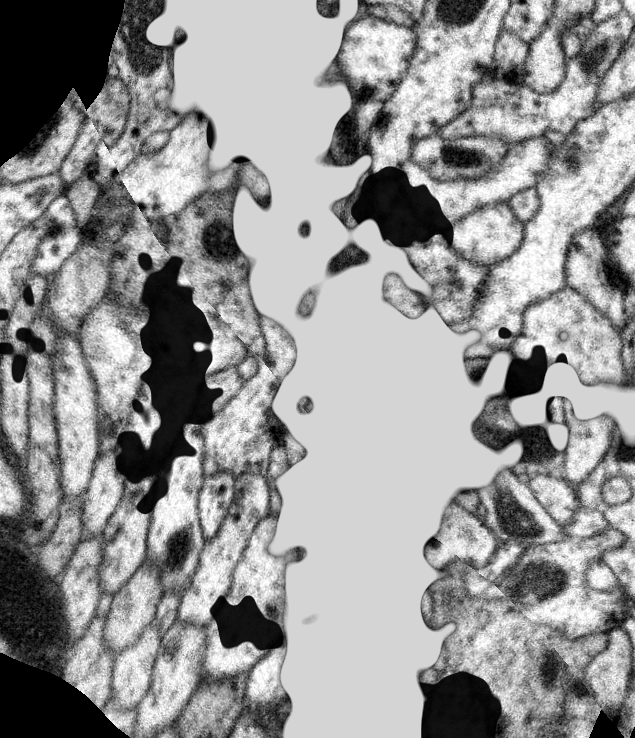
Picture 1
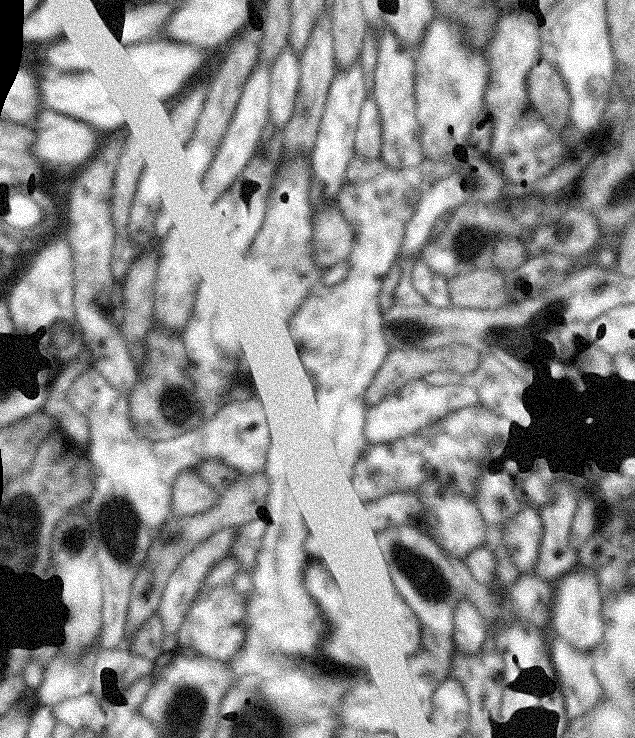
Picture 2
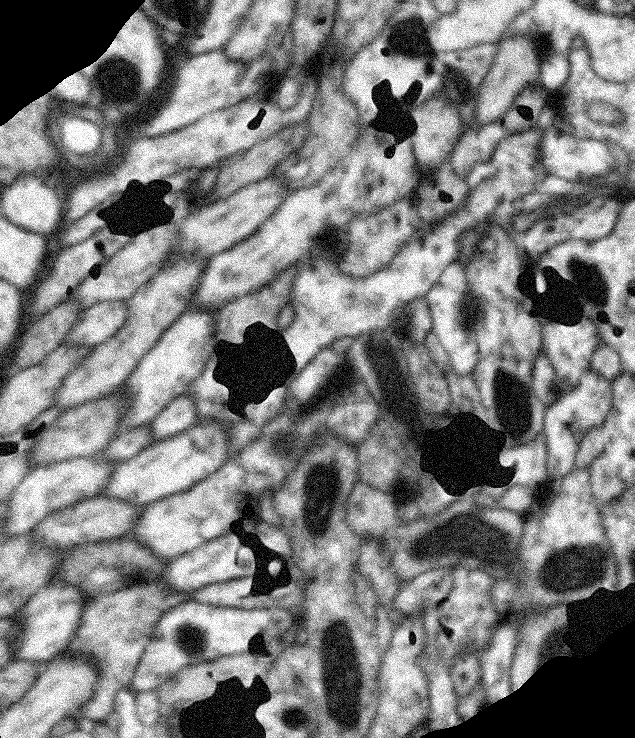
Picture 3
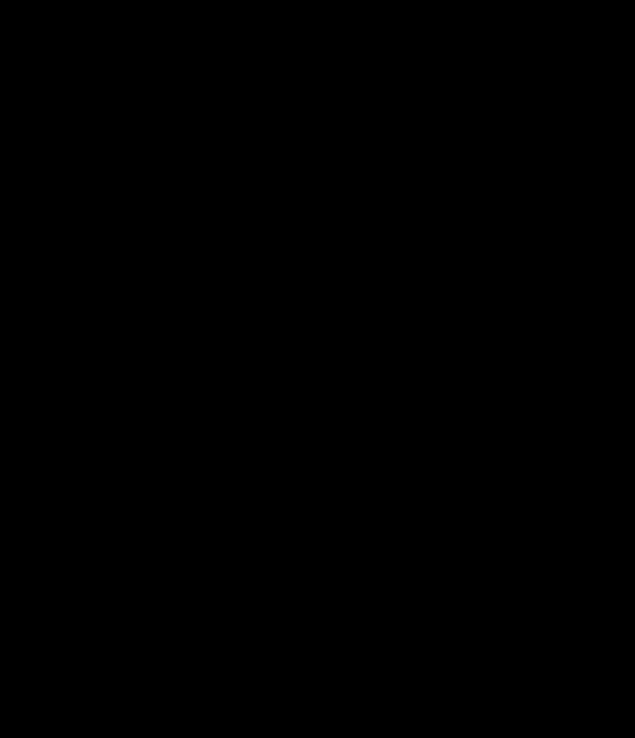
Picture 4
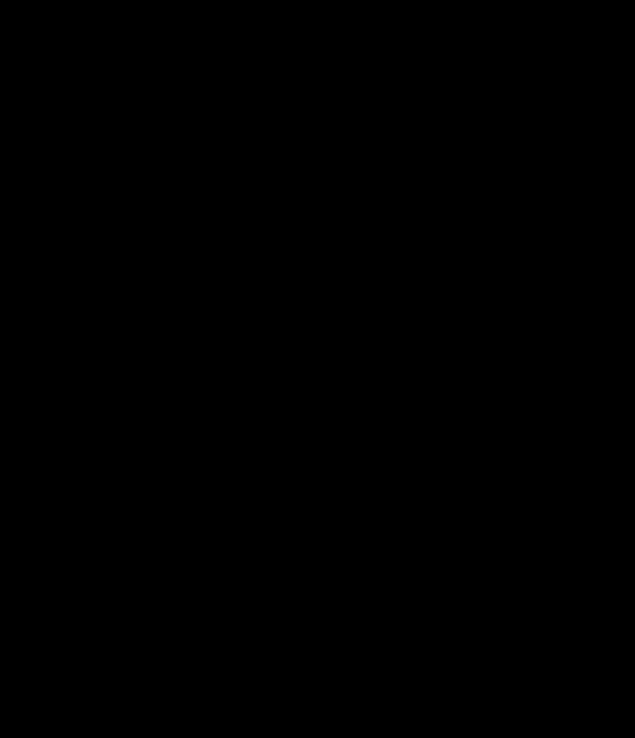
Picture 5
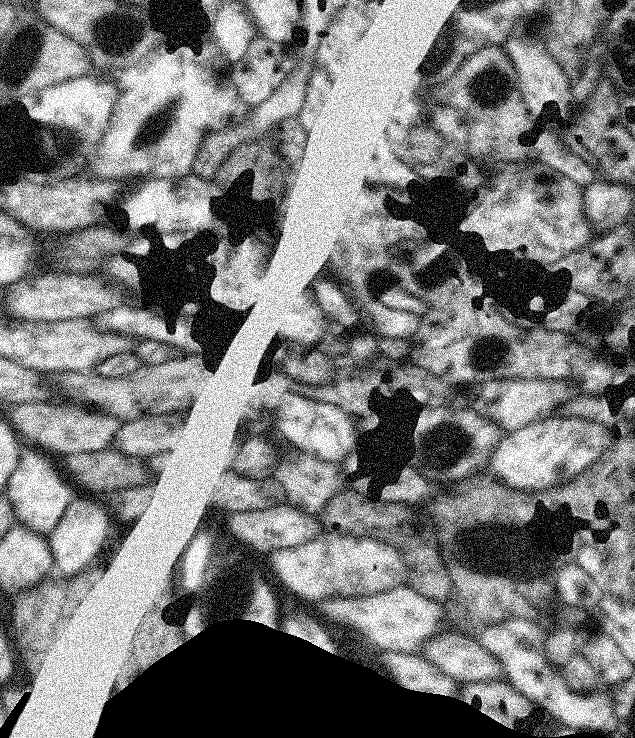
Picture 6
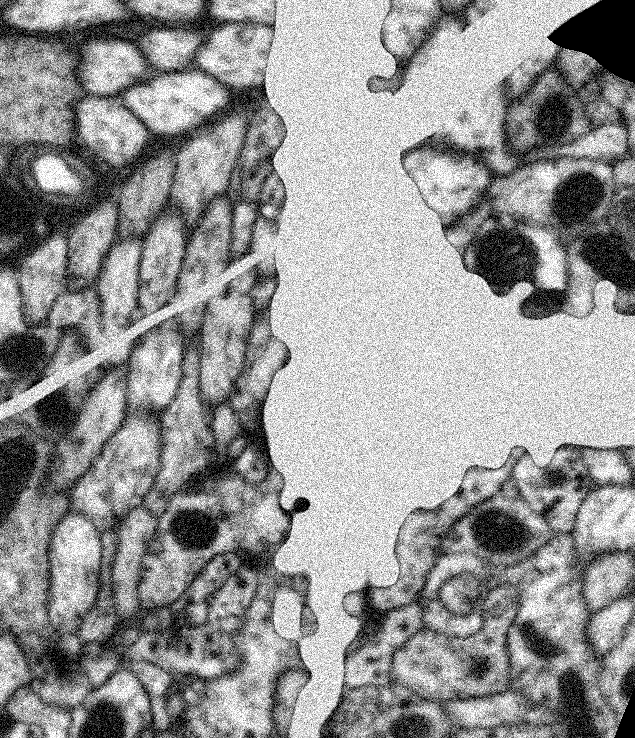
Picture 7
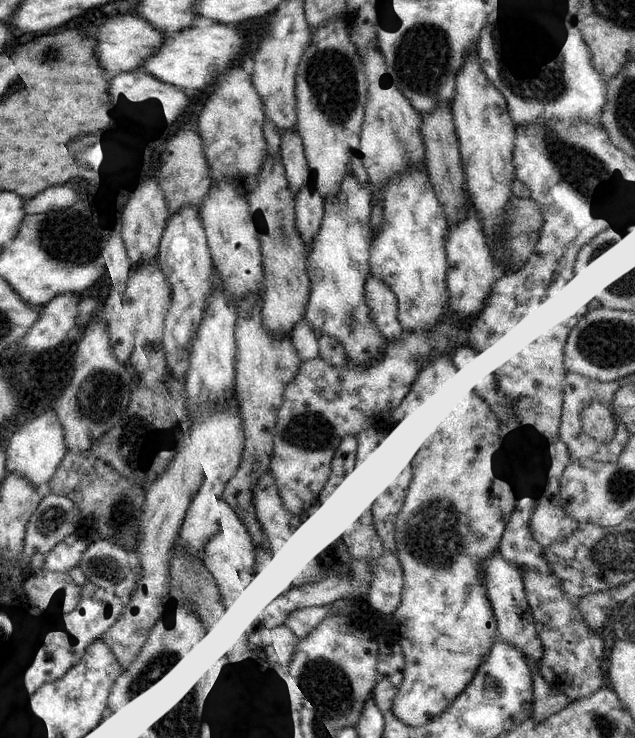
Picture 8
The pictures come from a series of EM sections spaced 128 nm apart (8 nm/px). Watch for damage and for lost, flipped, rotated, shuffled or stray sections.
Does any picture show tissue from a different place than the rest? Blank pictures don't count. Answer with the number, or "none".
none

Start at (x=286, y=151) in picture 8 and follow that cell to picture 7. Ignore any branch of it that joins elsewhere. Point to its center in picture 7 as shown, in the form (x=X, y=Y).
(x=244, y=215)

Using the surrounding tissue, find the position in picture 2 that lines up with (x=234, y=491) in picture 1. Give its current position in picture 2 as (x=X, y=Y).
(x=384, y=136)

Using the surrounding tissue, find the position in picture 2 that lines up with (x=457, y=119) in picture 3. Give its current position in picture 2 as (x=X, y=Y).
(x=199, y=545)

